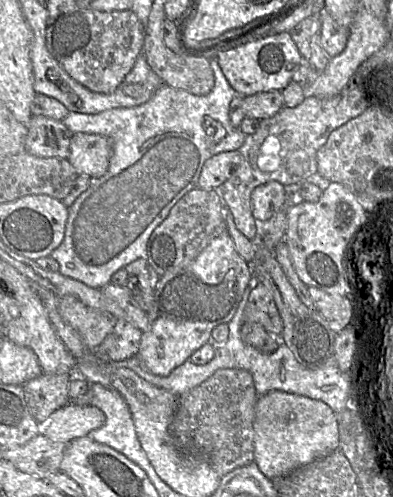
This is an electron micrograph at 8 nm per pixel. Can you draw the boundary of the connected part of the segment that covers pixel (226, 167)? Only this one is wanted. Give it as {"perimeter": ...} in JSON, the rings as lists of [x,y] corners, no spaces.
{"perimeter":[[[239,150],[222,152],[205,161],[198,186],[204,190],[219,188],[231,176],[241,161]]]}

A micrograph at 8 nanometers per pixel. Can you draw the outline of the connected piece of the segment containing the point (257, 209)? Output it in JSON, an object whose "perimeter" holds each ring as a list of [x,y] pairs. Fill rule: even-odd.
{"perimeter":[[[277,181],[257,186],[251,194],[253,216],[256,220],[269,220],[284,204],[286,188]]]}

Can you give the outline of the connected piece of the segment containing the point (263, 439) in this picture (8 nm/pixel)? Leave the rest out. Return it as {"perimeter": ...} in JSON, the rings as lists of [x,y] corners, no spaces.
{"perimeter":[[[272,390],[259,396],[254,414],[254,462],[271,481],[339,450],[336,413],[323,401]]]}

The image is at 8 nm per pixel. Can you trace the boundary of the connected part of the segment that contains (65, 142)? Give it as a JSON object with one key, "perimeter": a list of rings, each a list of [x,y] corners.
{"perimeter":[[[33,115],[27,129],[26,149],[30,154],[68,159],[73,134],[62,121]]]}

